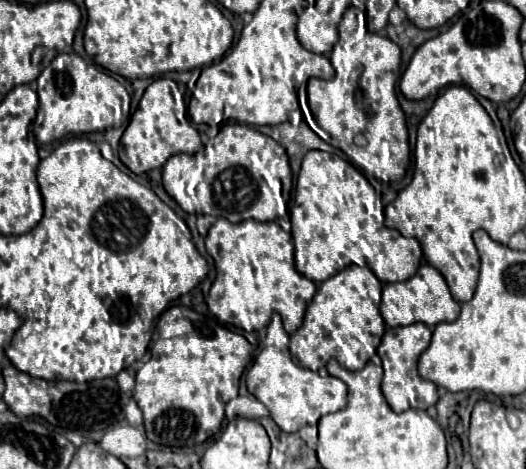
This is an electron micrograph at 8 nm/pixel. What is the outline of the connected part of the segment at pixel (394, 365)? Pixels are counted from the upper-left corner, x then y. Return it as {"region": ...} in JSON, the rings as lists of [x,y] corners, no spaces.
{"region":[[[411,324],[411,326],[399,326],[399,328],[387,328],[383,334],[383,340],[377,348],[377,354],[381,358],[385,376],[381,382],[383,396],[387,398],[389,406],[395,412],[405,412],[409,408],[427,408],[437,402],[437,386],[429,380],[423,380],[417,374],[417,360],[421,352],[431,342],[431,328],[425,324]]]}

